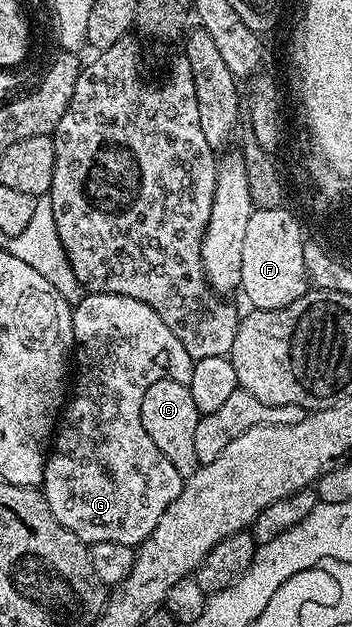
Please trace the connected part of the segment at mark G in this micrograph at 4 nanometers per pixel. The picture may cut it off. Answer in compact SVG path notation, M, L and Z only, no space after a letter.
M87 293L72 308L71 318L73 319L73 335L75 336L73 342L75 348L73 353L74 389L62 410L61 420L53 434L53 448L47 458L47 466L43 469L41 492L56 519L66 529L73 531L73 535L77 535L77 539L81 539L84 545L90 547L97 543L125 543L132 547L138 547L151 534L153 527L157 527L161 515L165 515L165 507L169 507L169 503L173 503L177 499L177 495L181 495L185 480L177 471L177 467L173 467L173 463L169 463L169 459L165 459L165 455L161 455L157 443L153 443L153 439L149 439L149 431L145 431L145 423L141 423L141 399L145 399L145 391L161 379L173 379L177 383L190 385L195 362L191 360L189 351L185 351L181 339L177 339L177 335L173 335L173 331L169 331L169 327L165 327L165 319L161 319L161 315L157 315L157 311L153 311L153 307L149 307L137 299L129 299L125 295L113 295L112 293Z

